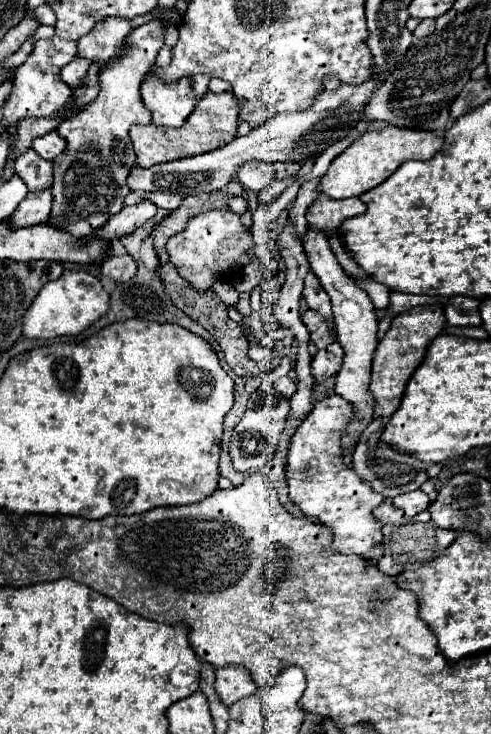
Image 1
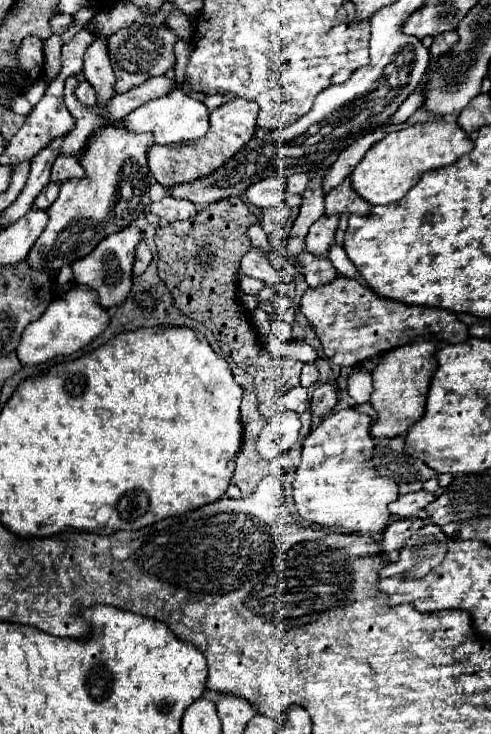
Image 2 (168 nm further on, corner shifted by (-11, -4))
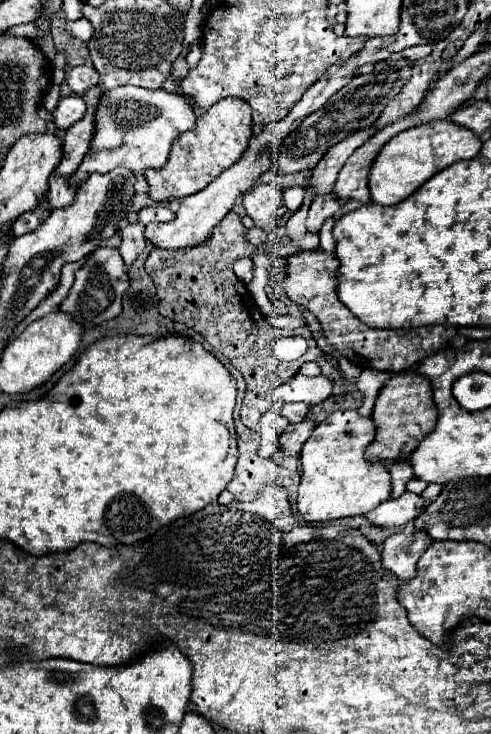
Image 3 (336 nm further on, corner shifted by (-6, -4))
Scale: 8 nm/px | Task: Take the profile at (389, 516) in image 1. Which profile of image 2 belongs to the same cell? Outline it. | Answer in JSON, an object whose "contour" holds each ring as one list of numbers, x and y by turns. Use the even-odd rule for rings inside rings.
{"contour":[[407,518,407,520,395,520,393,524,387,526,387,530,383,532,383,552,389,556,389,562,399,560,399,550,405,546,407,538,419,530,425,522,419,518]]}

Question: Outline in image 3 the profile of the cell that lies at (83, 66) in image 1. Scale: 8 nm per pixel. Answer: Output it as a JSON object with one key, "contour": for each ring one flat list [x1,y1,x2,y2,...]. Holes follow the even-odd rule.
{"contour":[[68,96,68,98,60,98,56,114,54,114,54,122,58,128,70,128,74,122,78,122,86,112,86,104,80,96]]}

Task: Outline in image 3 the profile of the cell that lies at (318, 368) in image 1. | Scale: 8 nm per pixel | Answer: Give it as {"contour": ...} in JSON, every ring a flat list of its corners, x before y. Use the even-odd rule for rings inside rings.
{"contour":[[308,414,302,422,294,424,294,426,288,426,286,432,282,434,282,440,280,440,280,448,286,452,286,454,300,454,302,450,302,444,310,438,312,430,316,426,316,420,312,418,312,414]]}

